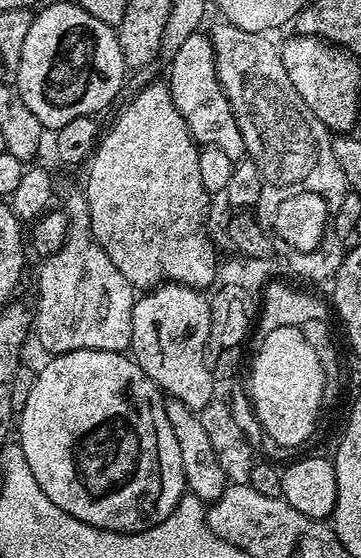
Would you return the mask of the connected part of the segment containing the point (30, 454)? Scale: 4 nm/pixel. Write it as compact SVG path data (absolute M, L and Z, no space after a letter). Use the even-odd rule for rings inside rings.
M70 351L46 361L48 363L43 368L38 368L33 389L29 389L29 401L25 401L17 415L17 442L21 453L25 453L25 461L29 461L29 473L33 473L37 485L41 485L41 493L45 493L45 497L49 497L49 501L53 501L53 505L57 505L64 515L71 516L74 522L84 523L97 531L120 531L122 535L129 536L136 531L148 531L151 527L160 526L175 512L175 506L185 494L181 449L177 449L177 439L173 437L173 427L169 425L169 417L165 413L163 392L135 364L134 359L118 351Z

